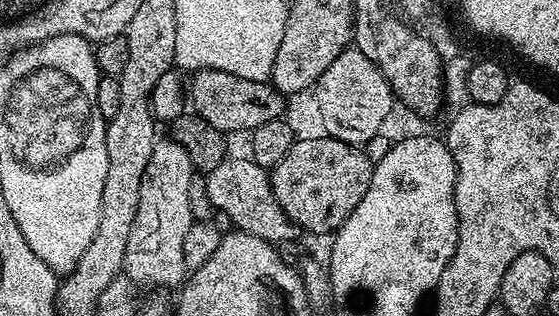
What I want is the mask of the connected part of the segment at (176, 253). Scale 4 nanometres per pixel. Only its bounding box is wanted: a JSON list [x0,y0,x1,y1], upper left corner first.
[123,139,195,289]

